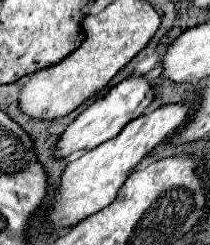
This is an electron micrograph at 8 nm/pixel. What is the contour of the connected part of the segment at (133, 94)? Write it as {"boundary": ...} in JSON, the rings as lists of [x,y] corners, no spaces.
{"boundary":[[[131,76],[131,78],[123,80],[123,82],[119,82],[105,96],[93,100],[65,128],[65,132],[55,142],[55,158],[69,158],[71,154],[77,154],[77,152],[83,152],[83,150],[91,150],[91,148],[99,146],[101,142],[117,136],[123,130],[125,124],[129,124],[131,120],[141,116],[141,112],[151,104],[151,100],[153,100],[153,86],[149,84],[149,80],[145,76],[135,76],[135,78]]]}

